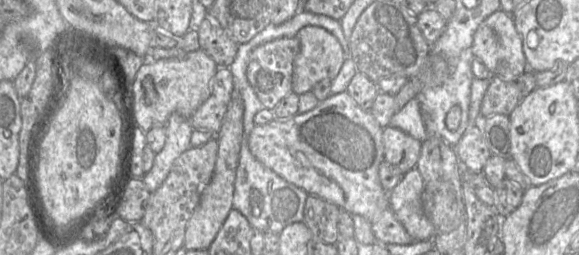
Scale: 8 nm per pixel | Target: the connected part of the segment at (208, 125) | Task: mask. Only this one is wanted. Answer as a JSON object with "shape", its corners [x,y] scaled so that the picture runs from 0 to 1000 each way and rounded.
{"shape":[[[394,263],[377,267],[364,318],[361,384],[328,463],[332,502],[359,514],[373,533],[402,376],[402,349],[402,298],[397,271]]]}

